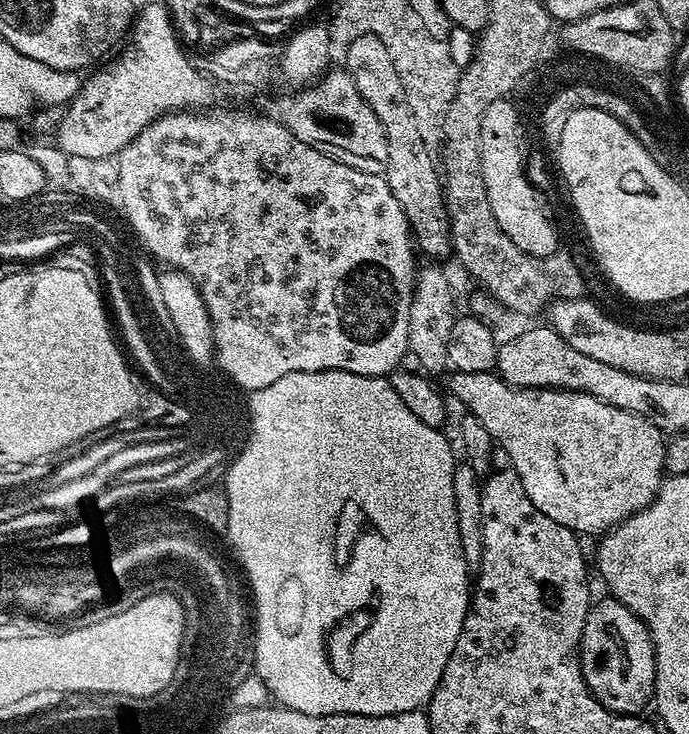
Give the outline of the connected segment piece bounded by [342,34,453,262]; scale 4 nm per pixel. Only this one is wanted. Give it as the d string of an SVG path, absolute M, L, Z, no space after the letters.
M365 34L362 38L354 38L348 43L344 52L343 71L350 74L358 94L370 106L374 114L378 114L378 122L386 130L386 150L388 164L383 175L388 181L394 198L398 198L398 206L408 219L412 230L414 244L421 253L429 256L429 261L440 262L443 256L451 257L452 230L448 217L448 203L444 197L444 185L438 164L432 161L429 145L422 142L420 127L414 118L414 110L410 110L410 102L406 102L406 92L402 90L401 79L394 70L390 52L382 46L382 38L374 38Z

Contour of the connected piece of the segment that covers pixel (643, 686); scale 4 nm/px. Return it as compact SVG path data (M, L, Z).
M615 598L591 605L580 639L580 669L592 696L611 712L640 714L656 690L656 651L648 627Z

